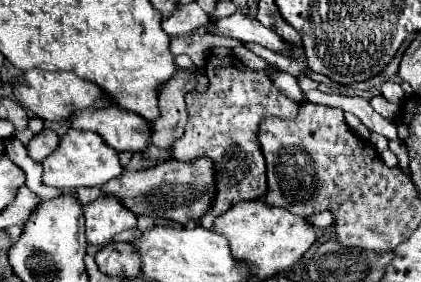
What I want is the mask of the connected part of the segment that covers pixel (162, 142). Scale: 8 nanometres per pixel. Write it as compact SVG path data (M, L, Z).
M194 73L174 75L158 95L160 115L152 123L152 145L160 149L172 149L174 141L182 137L186 125L184 95L196 85Z

